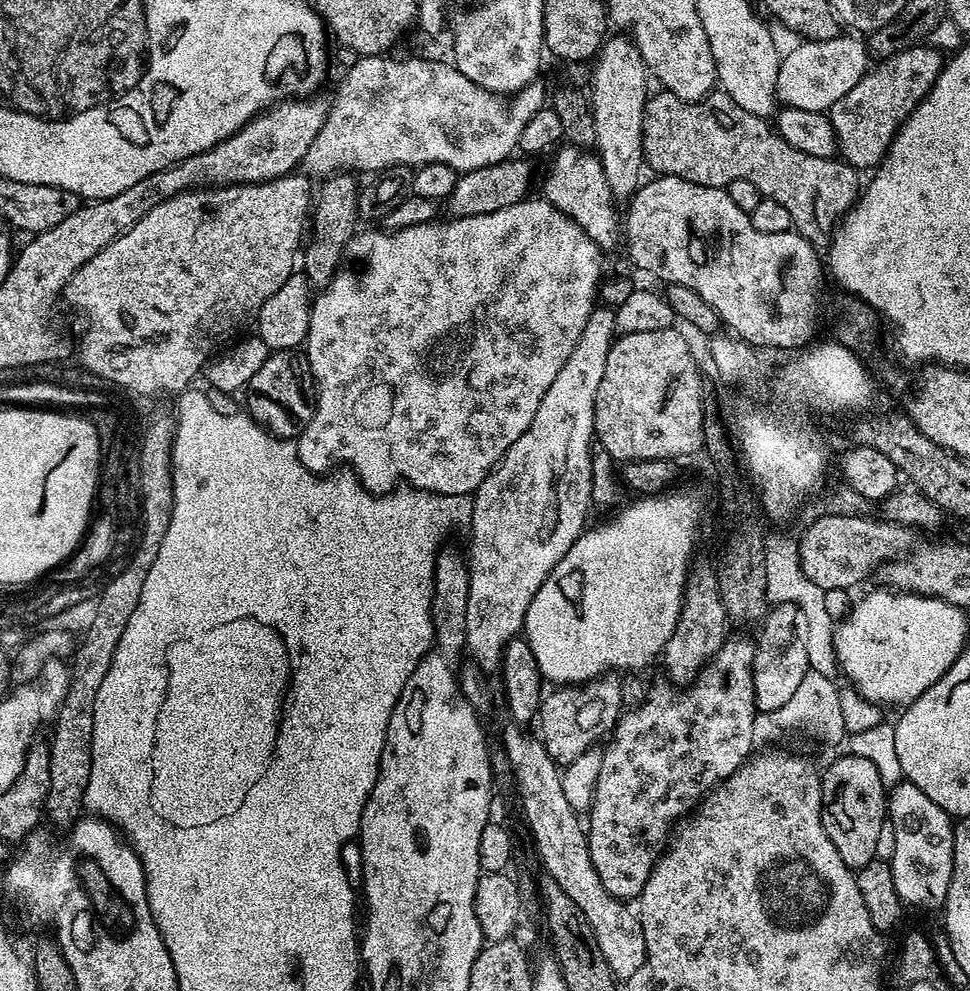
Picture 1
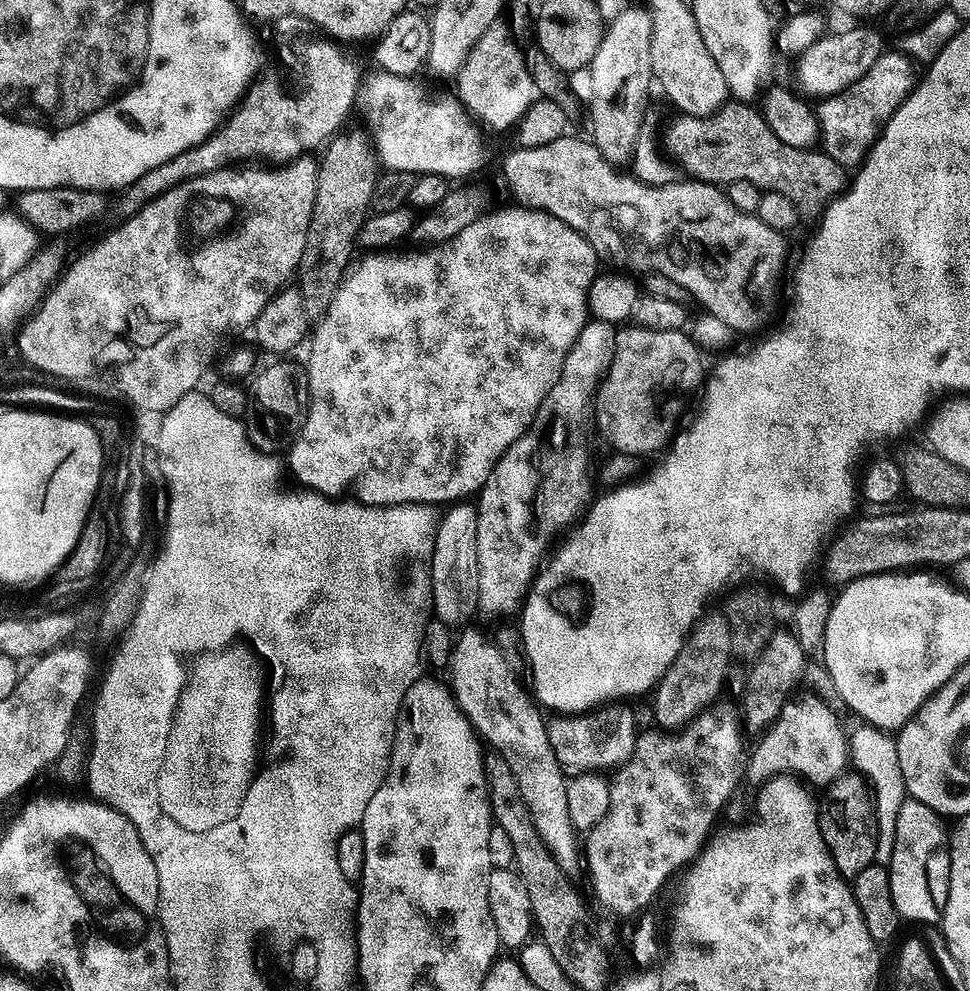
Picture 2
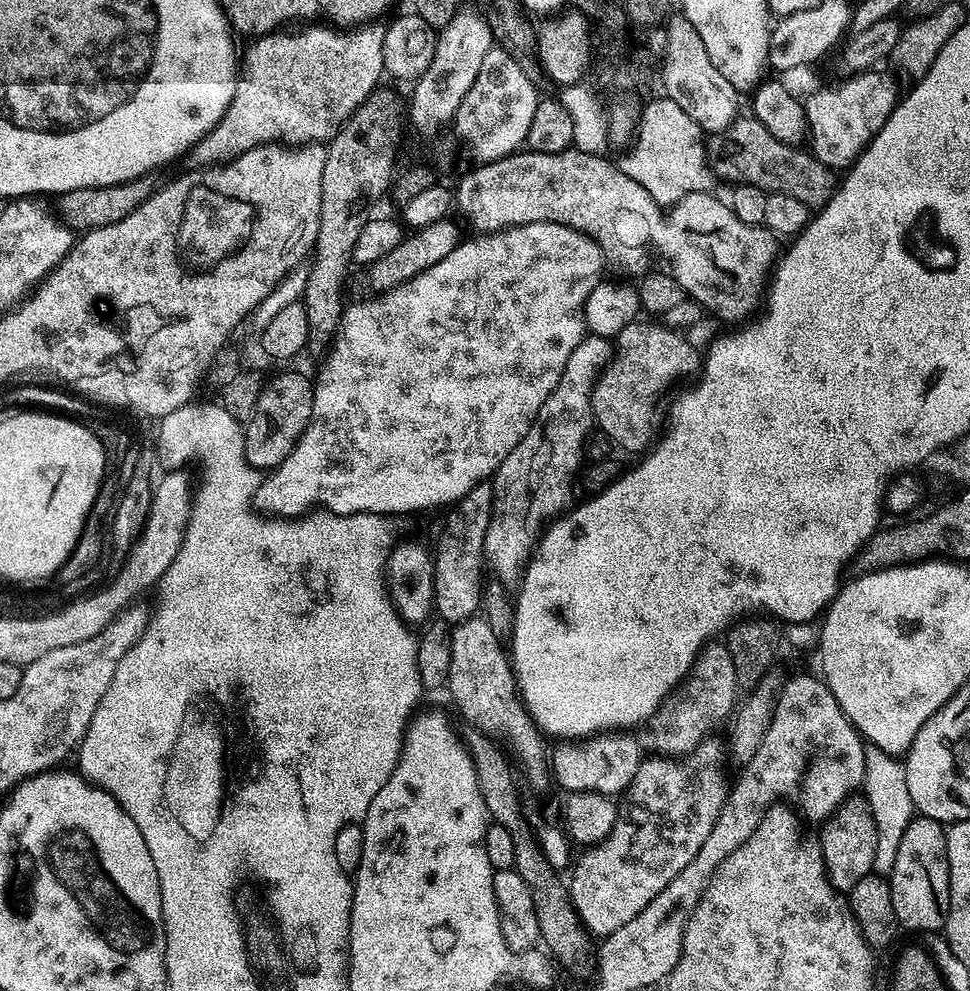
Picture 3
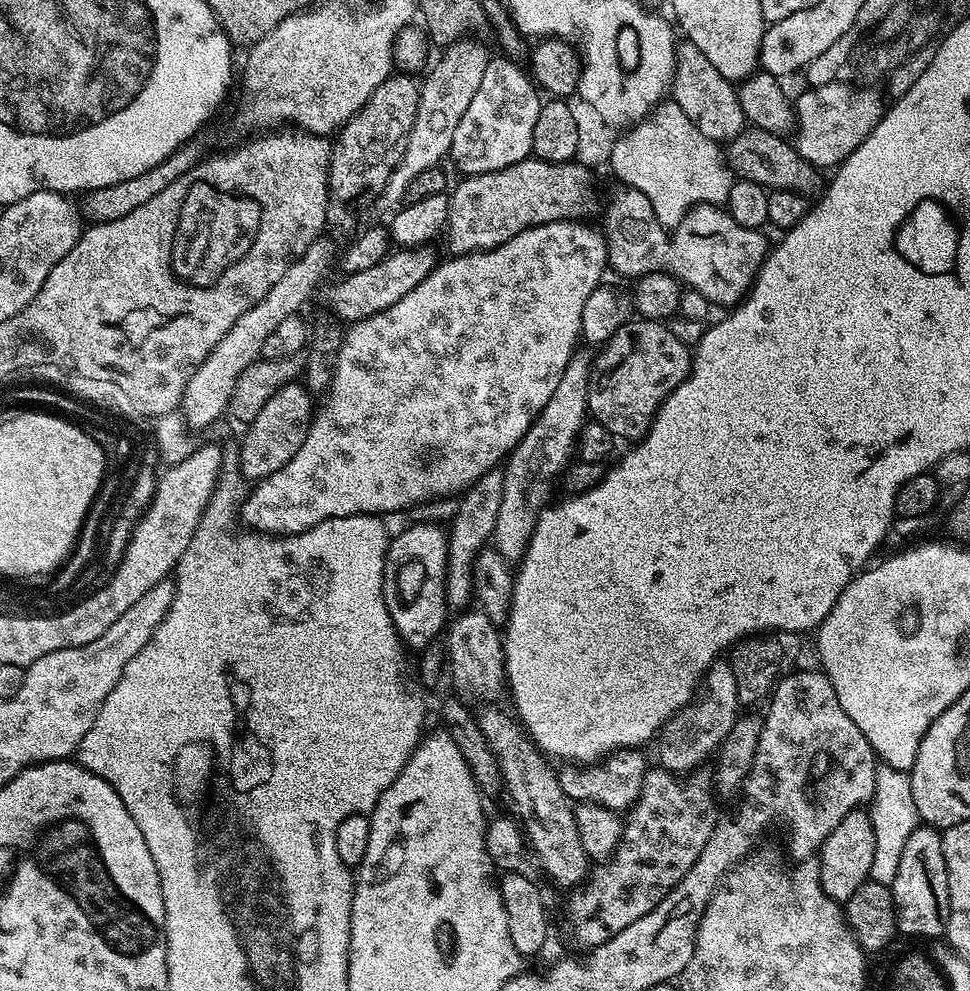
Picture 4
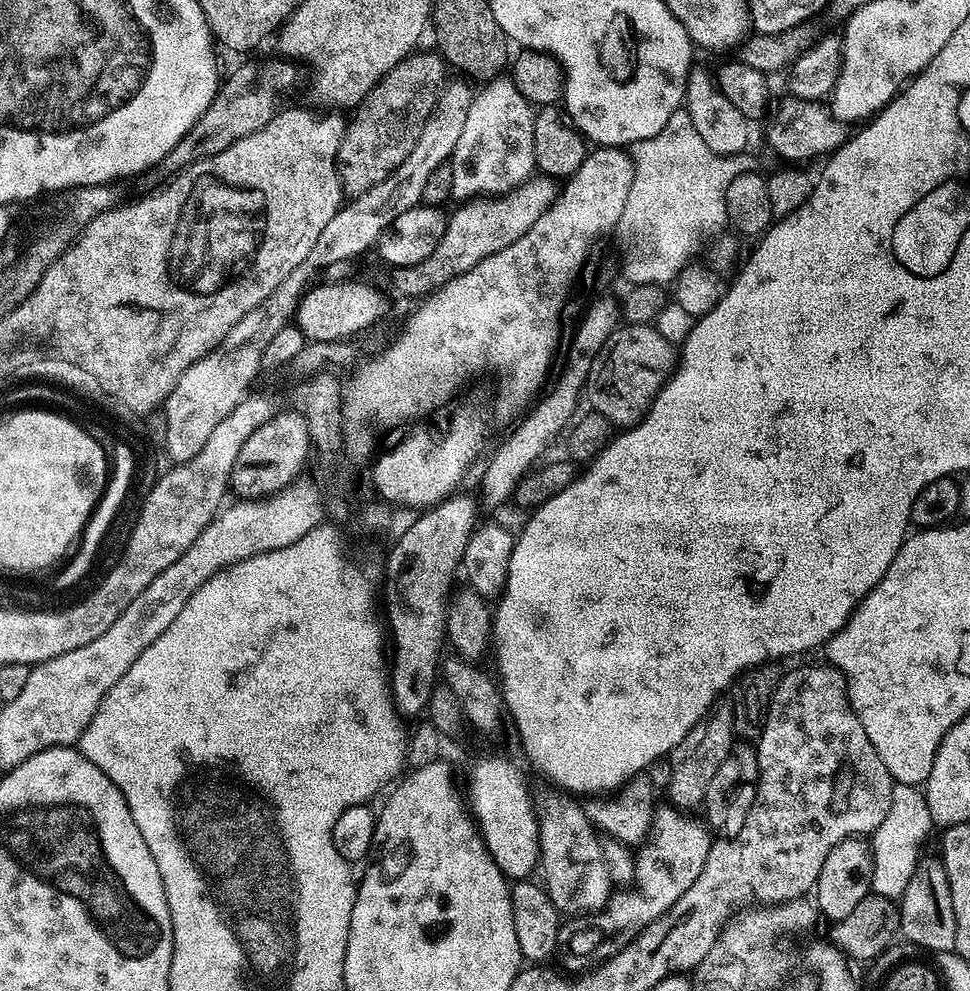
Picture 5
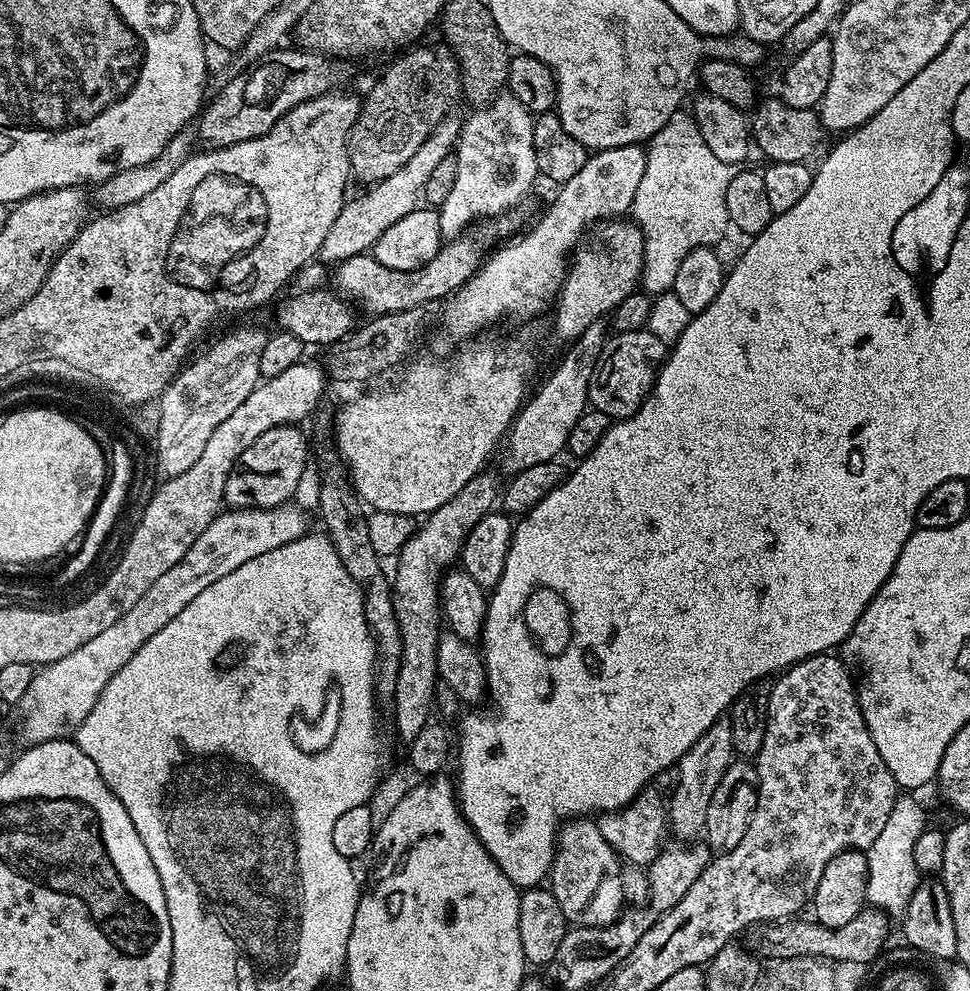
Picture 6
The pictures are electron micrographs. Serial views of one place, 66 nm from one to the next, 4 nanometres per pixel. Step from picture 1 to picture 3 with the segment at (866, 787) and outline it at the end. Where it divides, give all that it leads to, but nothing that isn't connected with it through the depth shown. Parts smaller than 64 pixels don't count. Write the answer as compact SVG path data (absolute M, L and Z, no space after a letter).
M847 795L836 811L819 825L818 843L824 855L824 864L828 867L828 880L841 894L848 894L862 878L874 872L874 854L877 853L878 827L868 801L863 795L856 795Z

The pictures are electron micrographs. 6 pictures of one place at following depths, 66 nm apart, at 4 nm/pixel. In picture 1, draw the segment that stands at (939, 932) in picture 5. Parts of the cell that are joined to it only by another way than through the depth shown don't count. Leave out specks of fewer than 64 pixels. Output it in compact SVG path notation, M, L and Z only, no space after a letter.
M902 780L889 791L887 823L892 825L896 843L890 863L898 898L908 906L939 909L948 897L954 870L953 817L930 801L918 786Z

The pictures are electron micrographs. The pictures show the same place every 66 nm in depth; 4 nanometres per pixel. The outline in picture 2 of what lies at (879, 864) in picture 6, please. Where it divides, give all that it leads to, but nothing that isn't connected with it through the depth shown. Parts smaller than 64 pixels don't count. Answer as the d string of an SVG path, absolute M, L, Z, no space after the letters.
M858 724L849 733L848 751L853 767L871 784L875 802L876 825L878 826L878 846L875 847L874 862L887 865L893 854L894 834L897 832L898 810L907 799L905 778L899 765L895 739L885 730L872 724Z

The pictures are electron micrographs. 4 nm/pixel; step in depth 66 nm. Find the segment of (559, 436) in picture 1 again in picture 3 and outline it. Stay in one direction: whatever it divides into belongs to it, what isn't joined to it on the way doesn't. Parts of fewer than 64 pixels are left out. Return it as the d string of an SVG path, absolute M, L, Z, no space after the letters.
M595 334L585 335L584 339L578 342L578 346L574 346L574 354L566 358L566 370L562 370L562 378L558 378L558 386L554 386L550 398L542 402L542 410L538 410L538 414L533 418L530 430L522 438L522 442L518 442L518 446L514 446L514 450L506 454L502 466L491 481L491 511L483 537L483 555L490 572L492 568L493 574L500 580L521 579L546 525L567 513L573 503L572 487L578 484L578 473L582 468L580 459L585 459L586 441L590 436L588 427L591 429L594 424L592 391L601 372L612 360L613 347L613 341L609 337Z

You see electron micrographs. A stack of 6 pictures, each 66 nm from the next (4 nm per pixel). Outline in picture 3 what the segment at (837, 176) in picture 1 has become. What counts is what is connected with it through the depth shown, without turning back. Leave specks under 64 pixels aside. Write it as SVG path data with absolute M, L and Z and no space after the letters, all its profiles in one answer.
M745 116L745 120L737 119L730 128L733 152L732 157L724 164L729 181L758 186L766 194L791 194L809 210L823 208L838 187L837 177L832 177L835 176L833 169L818 162L818 158L803 147L778 142L778 138L774 138L774 134L770 134L770 130L766 130L766 126L762 126L762 122L758 122L755 116Z

